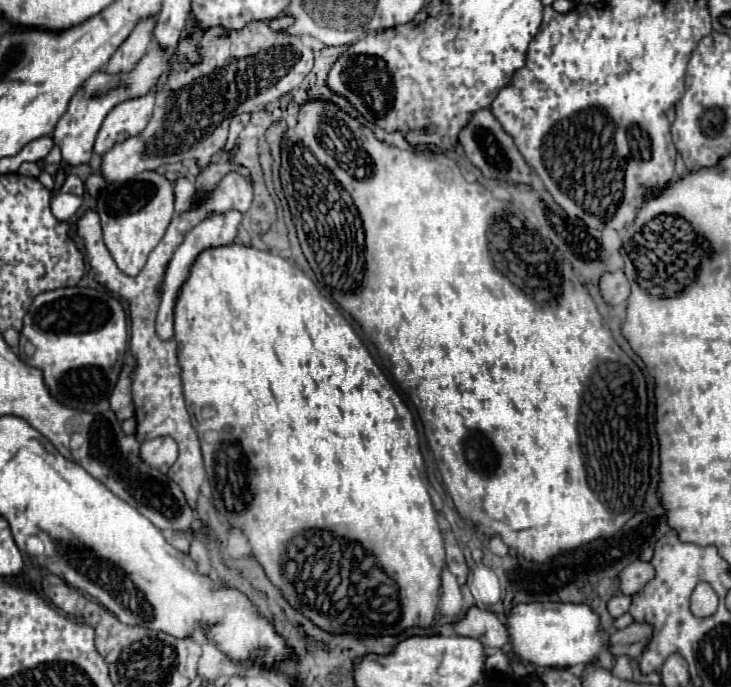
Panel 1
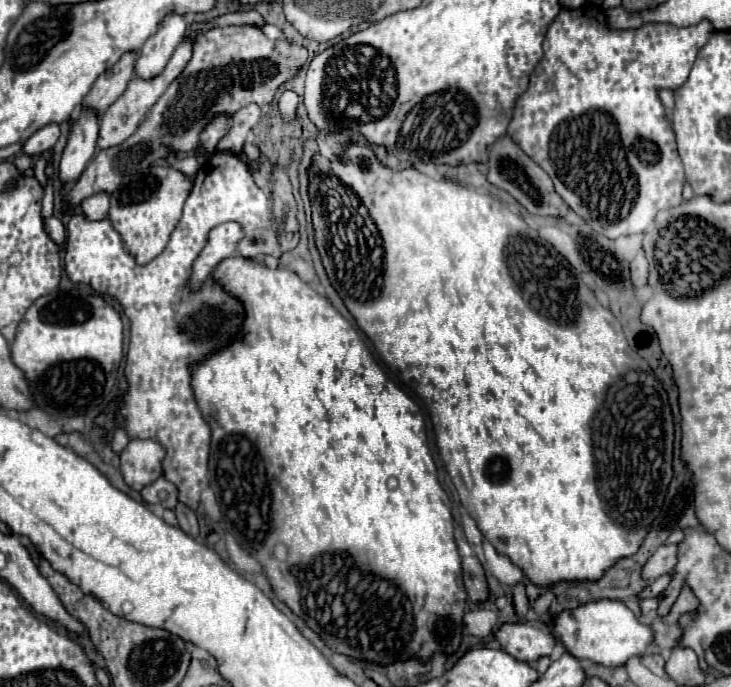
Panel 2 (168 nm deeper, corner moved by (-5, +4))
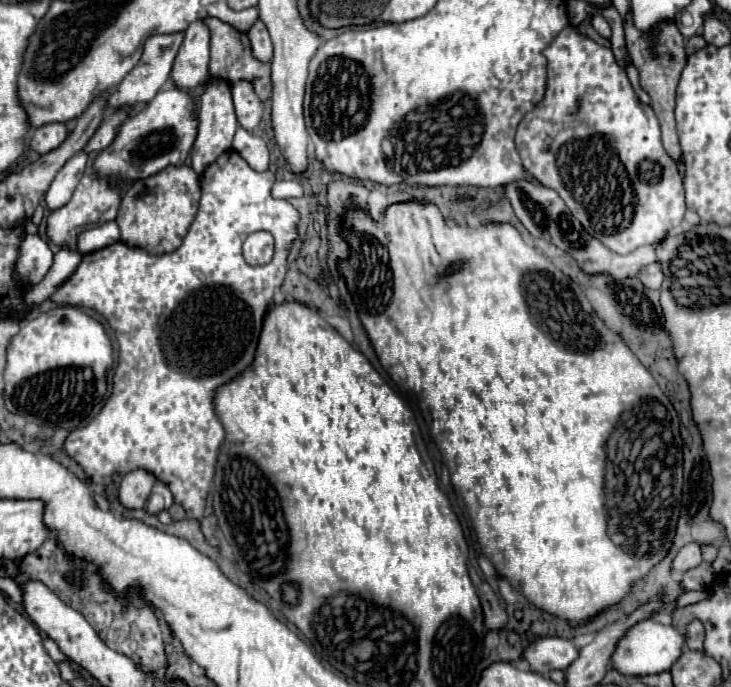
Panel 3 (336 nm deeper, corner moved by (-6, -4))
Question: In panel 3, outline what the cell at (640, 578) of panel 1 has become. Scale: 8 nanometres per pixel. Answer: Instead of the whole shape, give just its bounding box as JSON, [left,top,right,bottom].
[672,542,702,572]

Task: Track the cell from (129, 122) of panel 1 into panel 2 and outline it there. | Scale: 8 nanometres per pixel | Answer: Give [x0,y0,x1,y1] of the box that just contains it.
[97,10,265,148]

